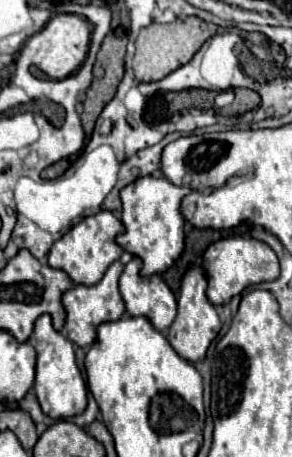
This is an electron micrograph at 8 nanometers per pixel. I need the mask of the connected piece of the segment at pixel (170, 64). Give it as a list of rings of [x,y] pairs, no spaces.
[[[189,16],[189,18],[179,18],[171,24],[151,24],[143,28],[135,40],[137,52],[133,58],[133,74],[139,82],[155,82],[177,70],[179,66],[187,64],[193,54],[203,46],[205,40],[209,40],[213,34],[219,32],[219,26],[209,24],[201,18]]]

